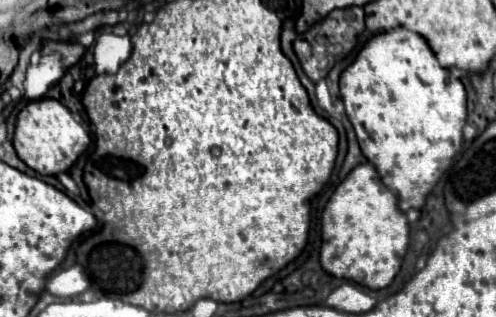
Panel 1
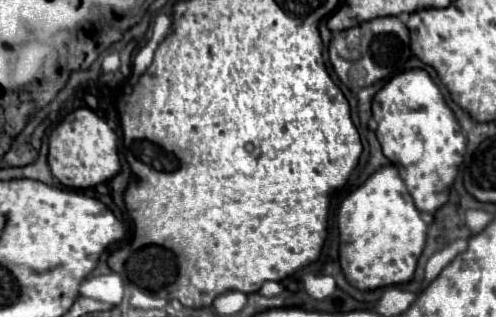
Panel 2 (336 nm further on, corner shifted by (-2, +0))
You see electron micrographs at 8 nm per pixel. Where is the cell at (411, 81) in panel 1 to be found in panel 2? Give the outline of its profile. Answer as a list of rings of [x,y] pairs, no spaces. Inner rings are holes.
[[[410,69],[392,77],[374,97],[372,113],[378,123],[378,141],[384,155],[400,171],[418,211],[436,213],[446,201],[446,193],[458,173],[466,151],[466,135],[446,107],[446,101],[424,69]]]

